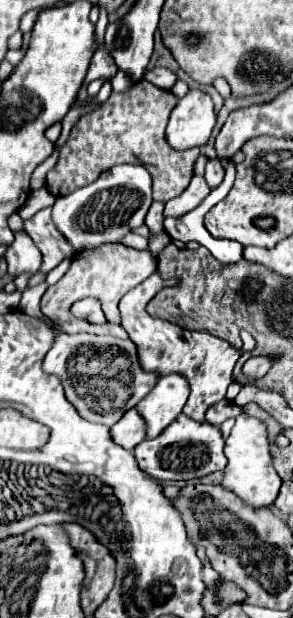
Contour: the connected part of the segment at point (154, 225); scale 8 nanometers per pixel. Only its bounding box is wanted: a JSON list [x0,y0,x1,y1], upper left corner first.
[146,201,164,235]

